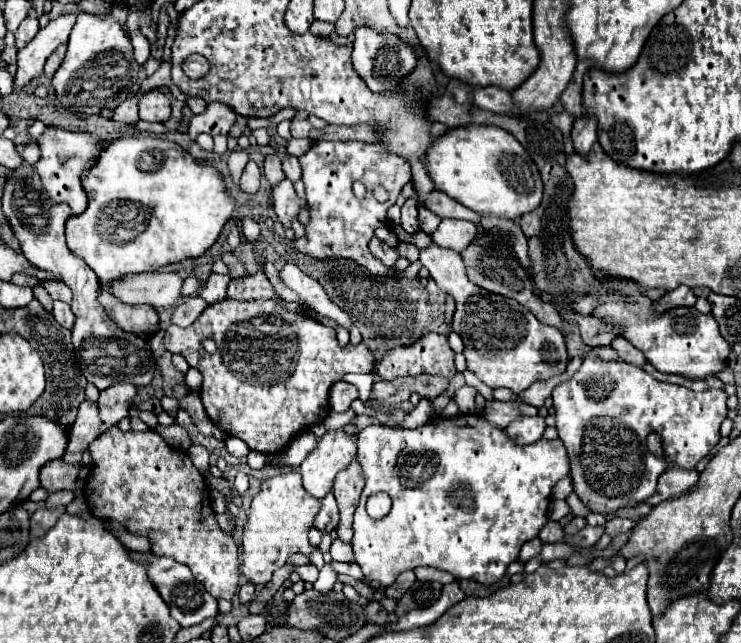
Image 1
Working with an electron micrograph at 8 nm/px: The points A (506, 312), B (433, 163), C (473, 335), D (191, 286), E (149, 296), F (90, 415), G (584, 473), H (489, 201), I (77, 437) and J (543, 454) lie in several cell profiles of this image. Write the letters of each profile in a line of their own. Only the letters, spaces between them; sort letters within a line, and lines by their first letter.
A C
B H
D
E
F I
G
J

